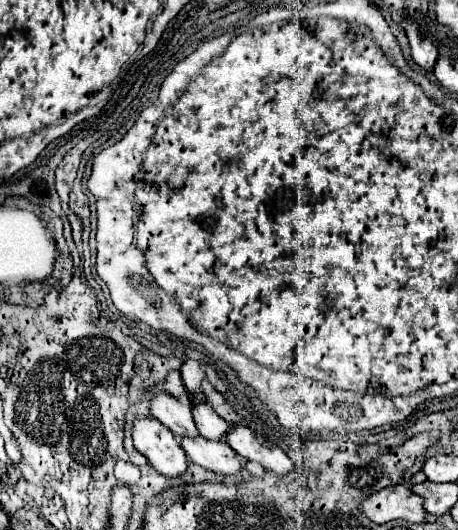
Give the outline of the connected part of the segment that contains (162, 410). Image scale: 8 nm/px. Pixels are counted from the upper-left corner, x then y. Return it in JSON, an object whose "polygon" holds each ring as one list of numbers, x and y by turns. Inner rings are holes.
{"polygon":[[158,392,150,398,150,414,158,418,164,426,168,426,178,436,196,436,198,430,192,420,190,406,182,404,178,398]]}

